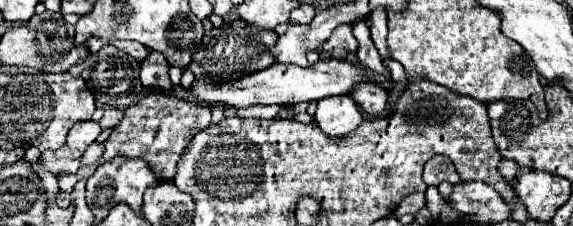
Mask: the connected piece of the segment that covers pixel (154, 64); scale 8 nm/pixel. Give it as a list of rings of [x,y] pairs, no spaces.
[[[150,53],[148,59],[140,65],[140,81],[146,89],[158,89],[158,91],[170,91],[172,89],[172,81],[168,77],[168,69],[170,65],[166,63],[166,59],[158,53]]]

